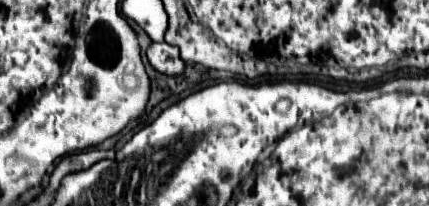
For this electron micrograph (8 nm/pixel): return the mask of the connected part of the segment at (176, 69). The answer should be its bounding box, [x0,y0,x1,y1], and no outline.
[146,43,184,75]

